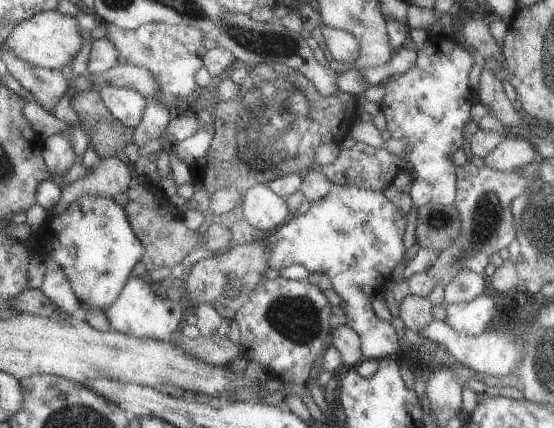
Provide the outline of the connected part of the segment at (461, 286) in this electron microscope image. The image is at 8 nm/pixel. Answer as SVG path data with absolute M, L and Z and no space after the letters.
M462 269L450 283L445 286L445 304L446 306L456 303L470 303L483 295L486 291L486 285L489 279L472 269Z

